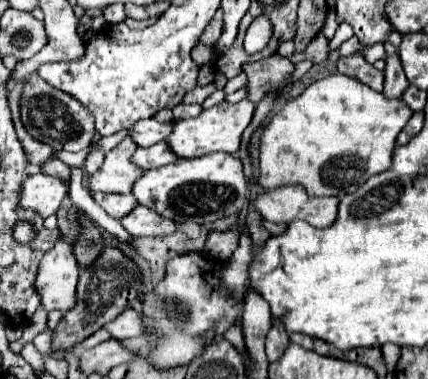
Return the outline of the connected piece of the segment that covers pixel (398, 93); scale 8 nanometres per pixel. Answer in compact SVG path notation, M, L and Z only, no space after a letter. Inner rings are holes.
M397 54L389 56L387 58L387 68L385 68L385 98L401 98L403 92L407 90L409 82L405 78L405 72L403 72L403 66L401 66L401 60Z

